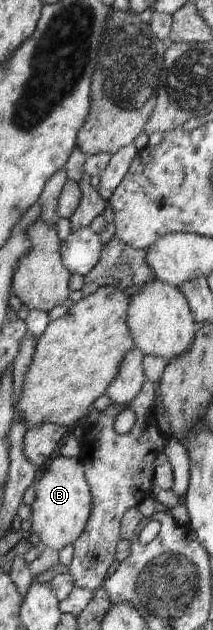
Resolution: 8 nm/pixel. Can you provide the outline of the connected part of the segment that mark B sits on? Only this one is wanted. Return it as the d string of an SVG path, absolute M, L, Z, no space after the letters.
M57 453L46 467L47 470L36 487L36 500L31 505L32 531L40 537L41 547L59 552L69 544L74 544L78 540L78 536L83 534L91 514L92 496L90 486L86 481L86 474L84 474L84 466L79 457L65 458Z

